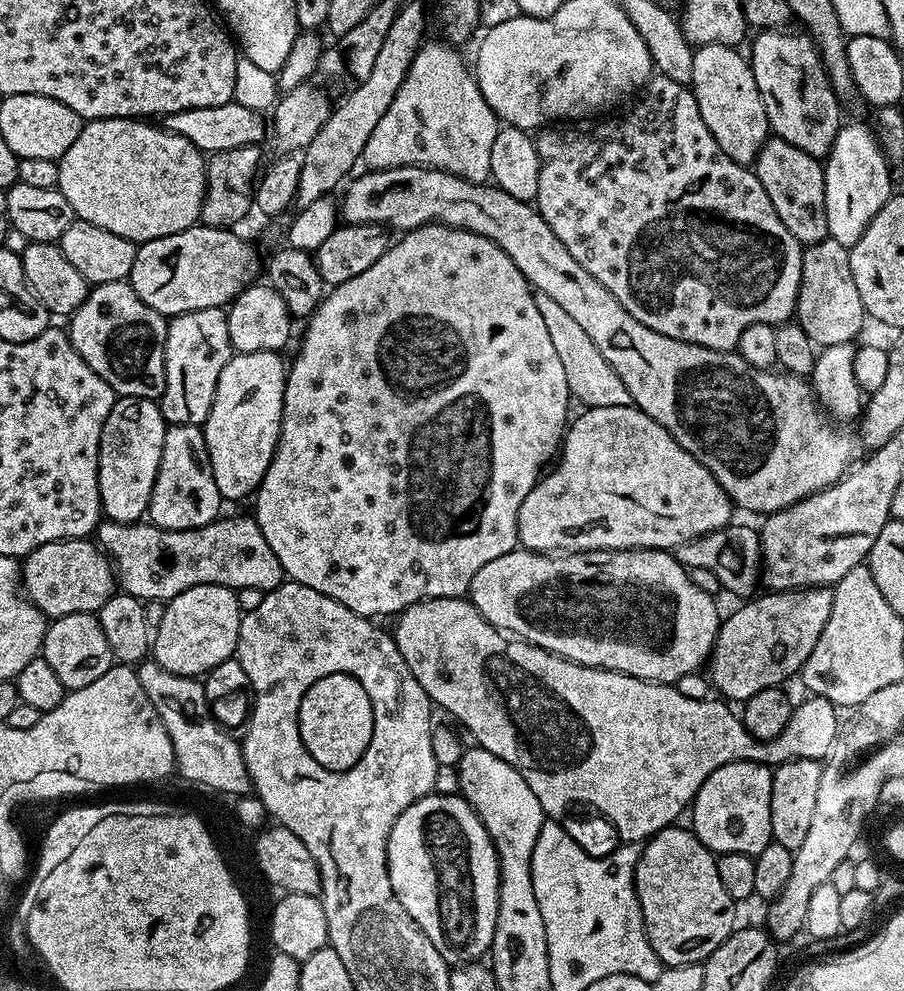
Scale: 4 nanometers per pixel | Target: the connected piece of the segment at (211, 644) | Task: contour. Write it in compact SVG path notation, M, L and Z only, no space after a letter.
M196 584L190 590L182 590L182 594L165 603L162 622L154 629L151 659L170 670L170 674L203 677L214 666L235 657L241 615L236 592L231 588Z

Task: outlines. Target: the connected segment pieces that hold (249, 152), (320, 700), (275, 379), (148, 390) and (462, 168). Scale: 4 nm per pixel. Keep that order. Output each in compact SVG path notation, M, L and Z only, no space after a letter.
M257 145L238 146L234 150L211 153L206 160L204 174L204 201L200 207L199 223L206 228L235 229L254 208L254 189L261 171L260 151Z
M328 674L314 682L299 707L299 736L310 756L324 769L352 769L373 738L373 704L365 688L348 674Z
M236 352L222 366L207 420L202 427L214 482L221 497L244 500L259 488L276 453L284 413L286 360L280 352Z
M127 280L95 285L66 324L74 350L111 386L117 397L137 396L159 401L166 386L166 334L168 320L146 306Z
M425 42L412 60L410 70L374 134L364 147L363 163L369 169L404 168L414 164L418 168L437 168L475 184L491 177L490 150L502 127L494 110L482 98L473 69L464 65L457 49L447 42Z

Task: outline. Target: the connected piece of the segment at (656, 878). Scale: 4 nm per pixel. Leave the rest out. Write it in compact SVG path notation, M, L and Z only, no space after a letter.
M687 827L663 828L641 847L640 861L636 864L636 897L644 919L644 933L650 946L658 954L661 965L699 964L737 927L734 902L722 886L716 856L699 840L695 832Z

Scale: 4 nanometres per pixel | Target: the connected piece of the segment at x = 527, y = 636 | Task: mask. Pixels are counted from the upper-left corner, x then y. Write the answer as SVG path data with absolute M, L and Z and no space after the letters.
M517 547L511 552L502 554L502 558L494 558L494 562L486 562L478 574L474 574L472 585L469 586L467 595L473 606L480 611L486 622L495 628L511 634L529 644L537 644L542 650L553 652L563 660L572 660L587 668L605 668L608 672L621 672L639 680L654 680L657 684L675 685L676 680L696 672L700 667L705 667L706 661L711 657L713 648L716 647L716 636L720 633L722 612L716 609L717 601L707 596L698 586L694 586L689 569L685 568L671 551L658 548L623 548L622 550L594 550L593 552L566 552L549 554L546 552L529 552L526 548Z

